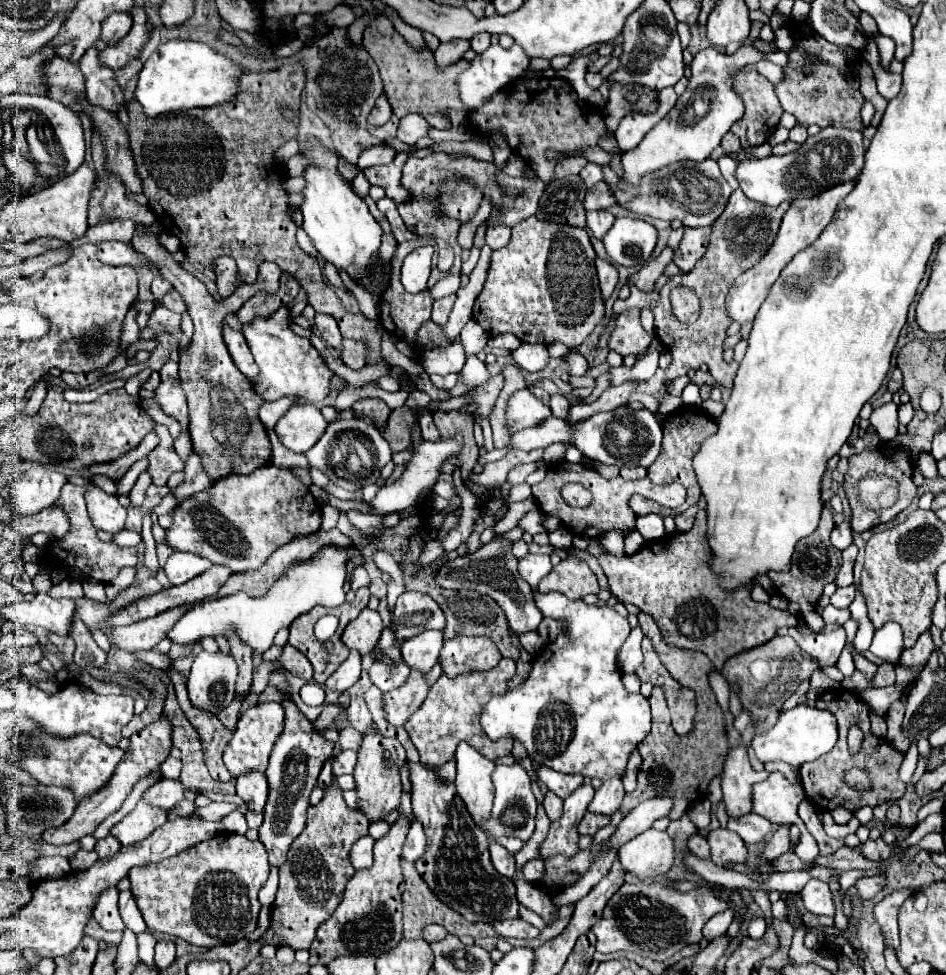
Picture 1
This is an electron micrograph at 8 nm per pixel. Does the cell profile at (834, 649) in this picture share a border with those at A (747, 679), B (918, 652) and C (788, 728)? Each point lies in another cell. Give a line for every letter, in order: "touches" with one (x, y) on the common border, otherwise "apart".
A: touches (801, 648)
B: apart
C: apart

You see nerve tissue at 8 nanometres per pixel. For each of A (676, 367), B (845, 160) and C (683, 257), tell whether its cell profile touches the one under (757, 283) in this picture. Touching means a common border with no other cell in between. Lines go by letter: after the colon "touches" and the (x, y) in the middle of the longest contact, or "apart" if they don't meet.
A: touches (752, 265)
B: touches (823, 190)
C: apart

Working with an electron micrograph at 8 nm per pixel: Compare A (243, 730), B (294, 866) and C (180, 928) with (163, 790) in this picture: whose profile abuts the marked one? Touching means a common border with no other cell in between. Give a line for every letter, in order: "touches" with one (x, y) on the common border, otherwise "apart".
A: apart
B: apart
C: apart

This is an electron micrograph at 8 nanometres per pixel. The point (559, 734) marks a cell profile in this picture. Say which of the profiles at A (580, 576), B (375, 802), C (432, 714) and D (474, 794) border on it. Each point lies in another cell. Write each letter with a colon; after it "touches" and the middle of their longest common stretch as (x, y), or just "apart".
A: touches (560, 592)
B: apart
C: touches (480, 715)
D: apart

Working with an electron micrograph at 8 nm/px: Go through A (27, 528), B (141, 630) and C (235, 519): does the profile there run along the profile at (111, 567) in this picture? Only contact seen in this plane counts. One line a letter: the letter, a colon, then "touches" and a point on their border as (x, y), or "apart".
A: touches (69, 522)
B: apart
C: apart

